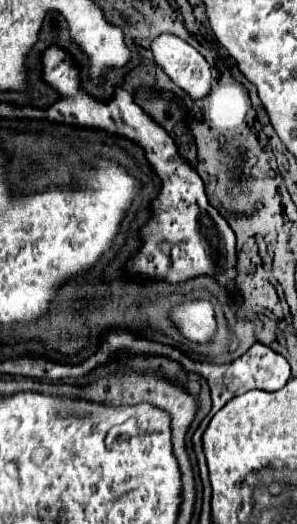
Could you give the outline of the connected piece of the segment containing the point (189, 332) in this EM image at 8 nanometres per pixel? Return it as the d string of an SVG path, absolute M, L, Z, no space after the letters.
M205 300L177 306L173 310L173 320L179 326L181 334L193 342L209 342L217 330L213 306Z

